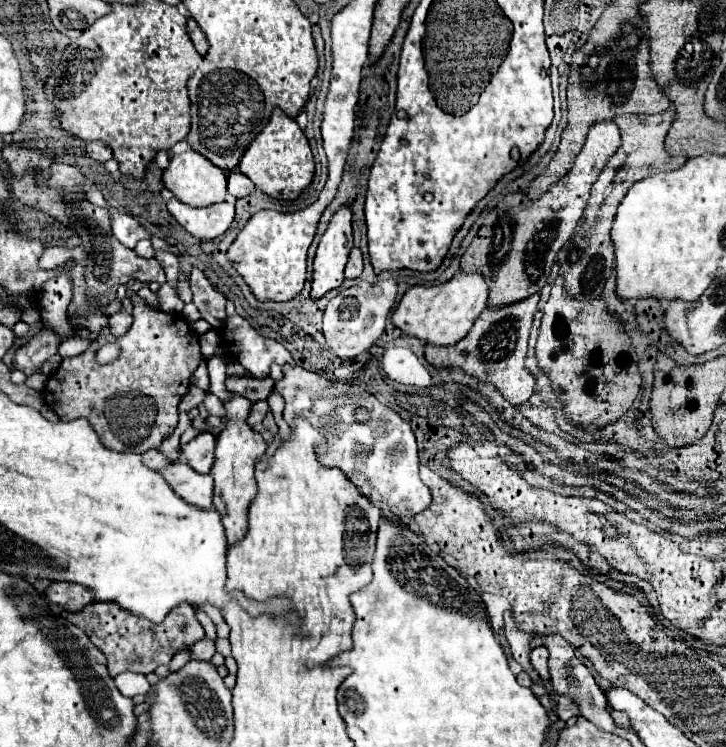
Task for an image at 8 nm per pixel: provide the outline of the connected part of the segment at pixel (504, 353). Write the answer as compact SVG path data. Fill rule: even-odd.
M538 295L528 297L528 301L520 301L516 305L506 305L500 309L484 309L484 313L476 319L470 333L456 345L436 347L426 345L426 361L436 369L444 367L460 367L464 373L492 383L498 393L510 401L514 407L520 407L534 393L534 377L524 369L528 335L532 327L532 317L538 309Z

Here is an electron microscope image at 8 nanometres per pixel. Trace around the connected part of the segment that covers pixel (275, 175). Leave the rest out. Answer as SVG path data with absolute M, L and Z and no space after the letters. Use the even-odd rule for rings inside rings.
M274 109L264 131L246 149L238 169L246 177L250 177L250 181L254 181L256 189L264 191L268 197L294 201L312 183L314 159L308 139L304 131L298 127L298 123L290 119L282 109Z

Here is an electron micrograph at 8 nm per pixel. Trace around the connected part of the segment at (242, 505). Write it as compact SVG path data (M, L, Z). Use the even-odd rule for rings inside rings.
M234 397L226 405L226 429L220 431L216 439L216 461L210 471L214 479L214 509L220 513L228 547L236 545L248 533L248 507L256 497L254 461L266 453L266 443L260 433L254 433L246 423L250 413L250 401L244 397Z

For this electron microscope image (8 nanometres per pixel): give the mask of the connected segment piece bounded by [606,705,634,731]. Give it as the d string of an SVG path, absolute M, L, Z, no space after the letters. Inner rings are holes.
M610 705L606 707L606 711L612 715L612 719L614 719L616 727L620 727L620 729L626 729L626 731L634 731L634 729L632 729L632 723L630 723L630 719L628 719L628 715L626 715L624 711L614 711Z

